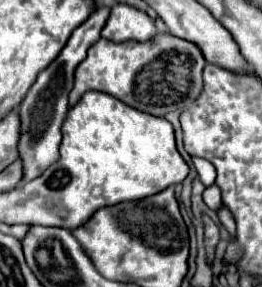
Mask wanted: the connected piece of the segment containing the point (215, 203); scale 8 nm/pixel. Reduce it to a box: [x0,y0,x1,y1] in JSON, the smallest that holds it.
[204,185,224,211]

